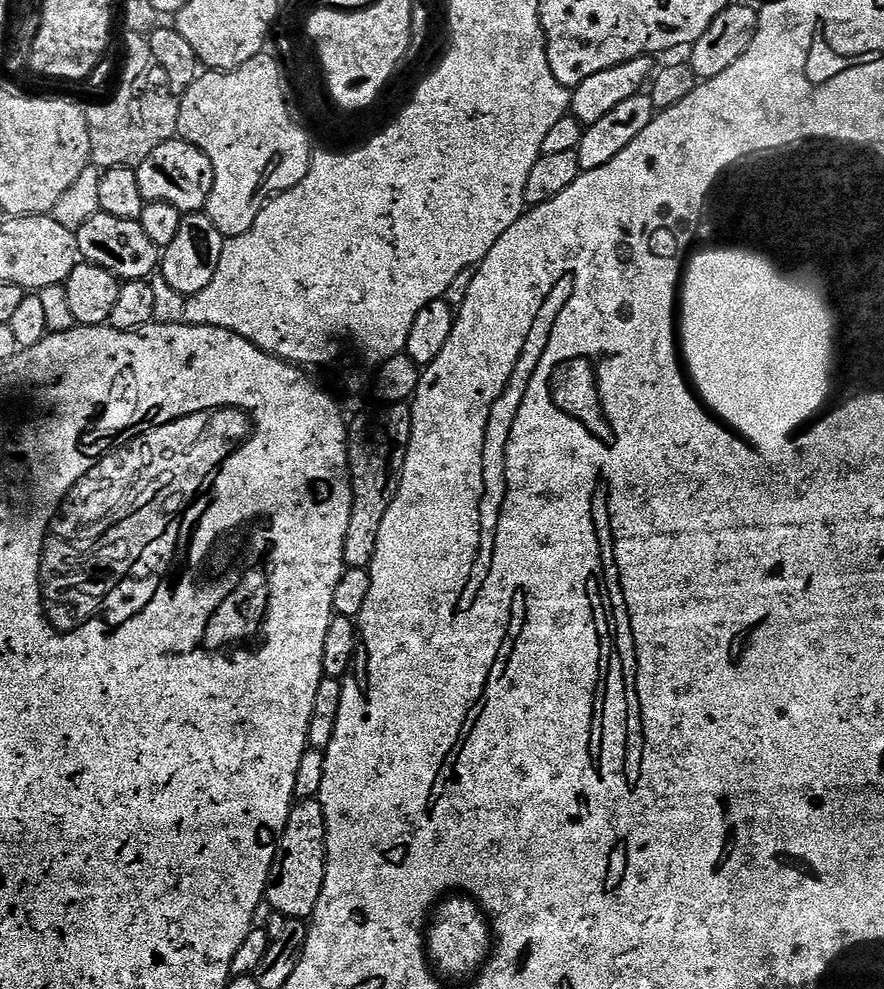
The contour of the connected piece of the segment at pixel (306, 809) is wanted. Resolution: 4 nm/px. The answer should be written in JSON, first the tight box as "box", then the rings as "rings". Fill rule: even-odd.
{"box":[266,799,326,921],"rings":[[[319,799],[293,803],[290,818],[276,843],[274,862],[268,875],[266,899],[273,912],[280,912],[289,920],[307,921],[322,894],[326,850],[326,818]]]}

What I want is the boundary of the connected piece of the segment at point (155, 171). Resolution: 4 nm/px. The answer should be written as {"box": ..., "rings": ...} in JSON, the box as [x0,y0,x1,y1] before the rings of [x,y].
{"box":[135,138,214,214],"rings":[[[179,138],[168,140],[162,146],[158,146],[158,150],[154,150],[154,154],[150,154],[150,158],[146,158],[146,162],[142,162],[135,169],[144,201],[170,202],[170,206],[174,206],[181,214],[204,212],[207,209],[210,190],[214,186],[214,166],[210,158],[206,158],[206,154],[202,154],[202,150],[198,150],[193,144]]]}

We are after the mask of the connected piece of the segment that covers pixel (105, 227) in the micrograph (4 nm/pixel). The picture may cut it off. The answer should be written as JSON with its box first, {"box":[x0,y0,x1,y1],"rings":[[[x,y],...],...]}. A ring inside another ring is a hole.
{"box":[75,211,162,282],"rings":[[[100,211],[98,214],[94,214],[94,218],[82,222],[82,226],[75,229],[75,233],[78,250],[80,251],[80,260],[86,264],[102,266],[102,270],[110,270],[110,274],[114,274],[117,280],[121,282],[149,279],[159,269],[162,250],[158,246],[154,246],[154,242],[150,242],[150,237],[146,235],[146,230],[142,230],[139,220],[114,218],[114,214],[106,214]]]}

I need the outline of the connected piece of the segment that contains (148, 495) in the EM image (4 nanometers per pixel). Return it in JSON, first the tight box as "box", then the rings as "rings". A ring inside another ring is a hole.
{"box":[36,404,256,636],"rings":[[[208,404],[196,412],[180,412],[172,420],[148,424],[140,432],[132,432],[128,440],[116,440],[112,448],[104,448],[56,500],[44,532],[40,532],[40,552],[36,552],[36,592],[40,592],[40,612],[48,616],[56,636],[68,636],[76,628],[88,628],[96,620],[96,604],[112,600],[112,580],[120,584],[124,564],[128,560],[108,560],[108,540],[128,540],[128,524],[136,528],[136,520],[148,520],[148,500],[192,500],[192,476],[200,476],[200,456],[232,456],[240,448],[248,448],[256,436],[256,412],[244,404]]]}

